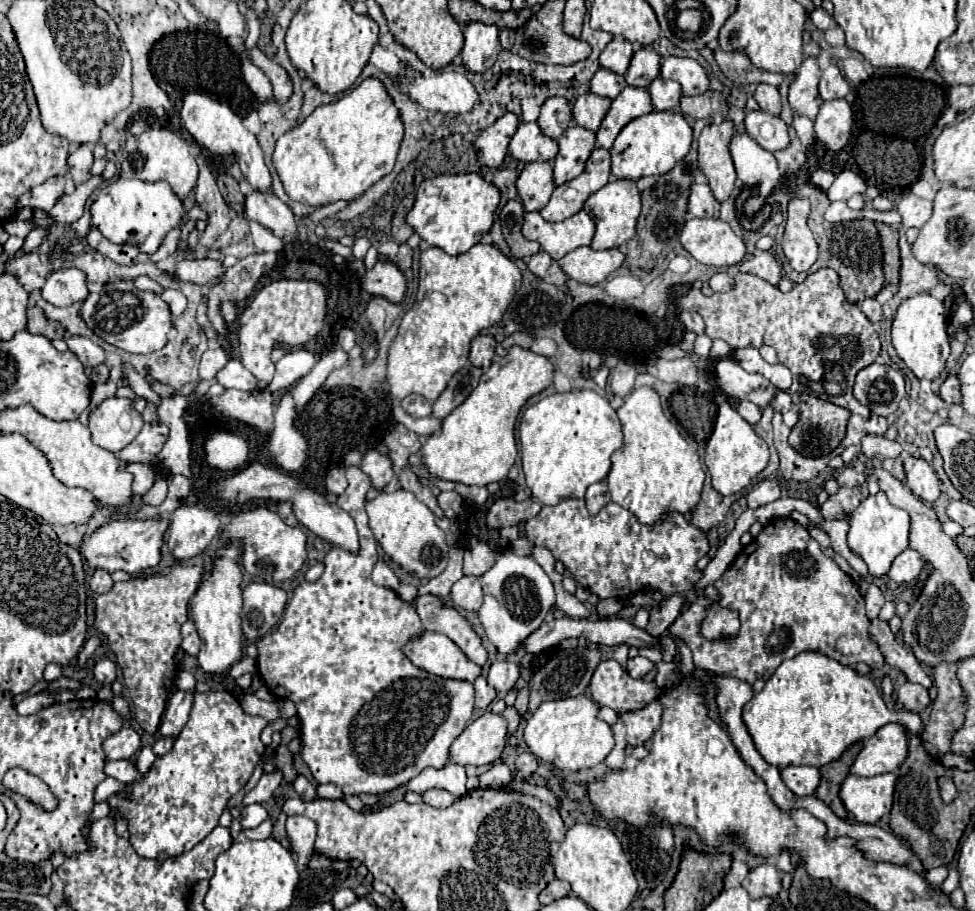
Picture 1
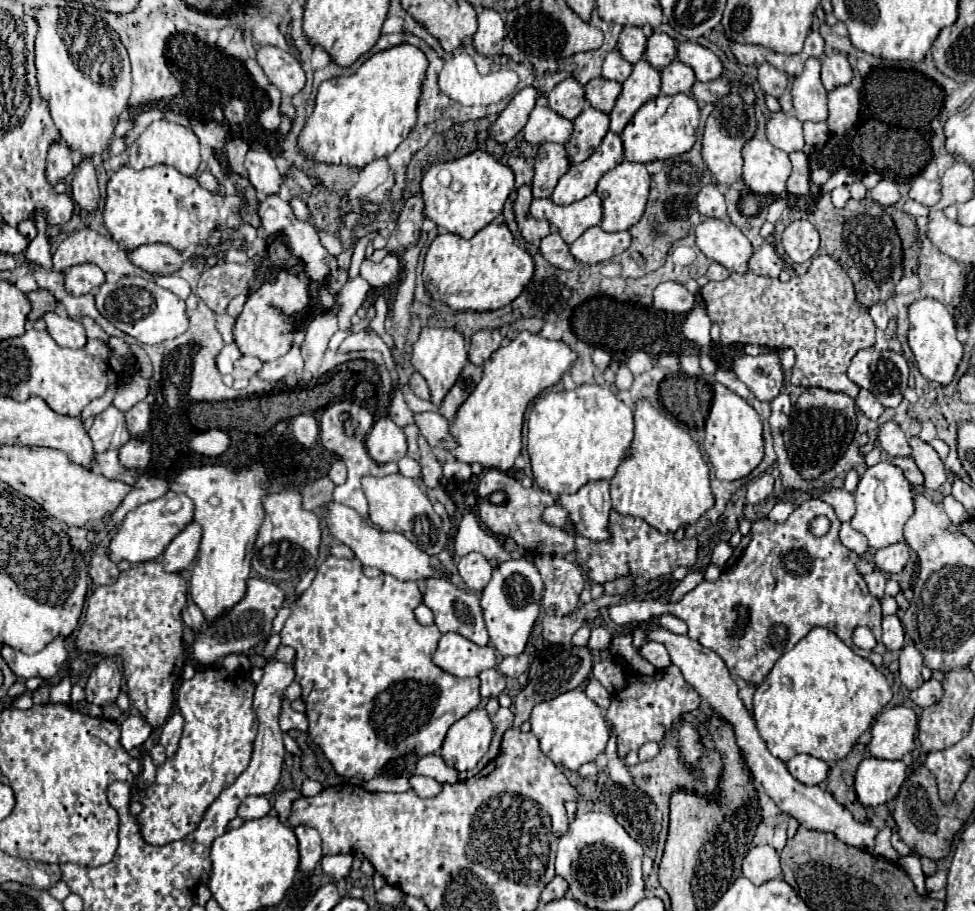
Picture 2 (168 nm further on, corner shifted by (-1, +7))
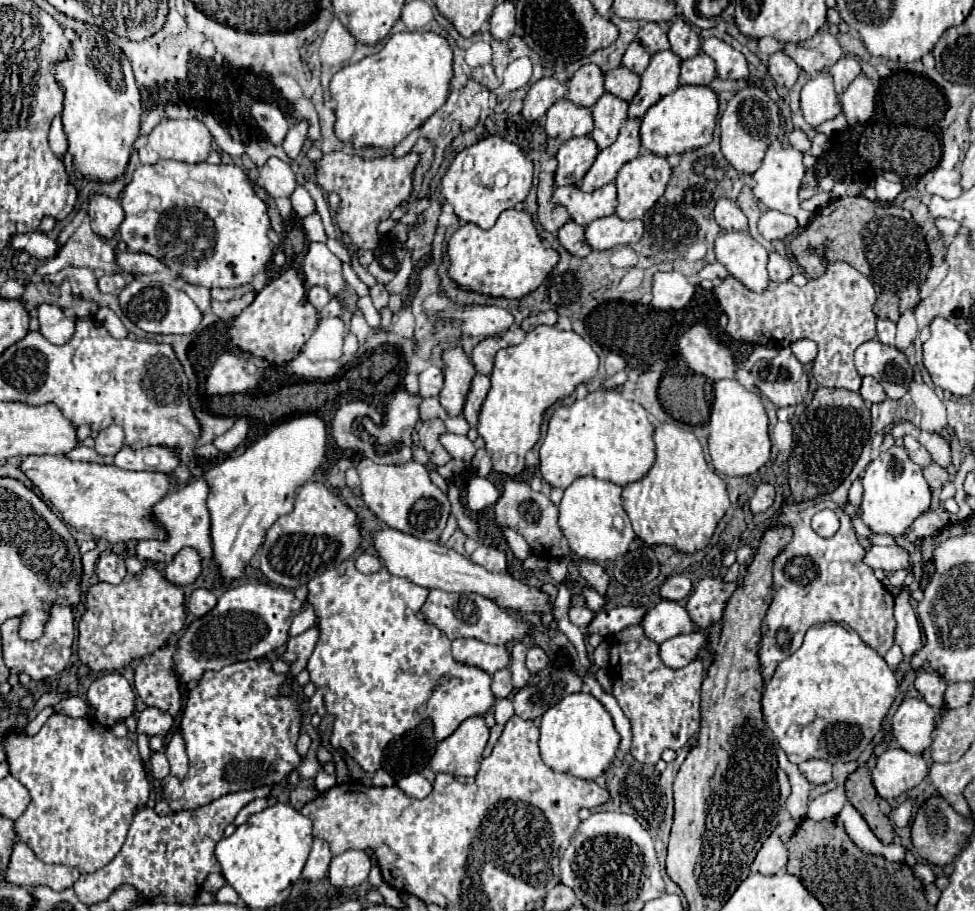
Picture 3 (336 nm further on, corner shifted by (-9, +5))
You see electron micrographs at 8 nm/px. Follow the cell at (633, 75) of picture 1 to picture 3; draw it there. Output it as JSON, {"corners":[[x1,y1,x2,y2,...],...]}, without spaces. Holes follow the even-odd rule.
{"corners":[[680,19,672,23,668,31,668,41,670,41,670,51,682,59,690,59,700,53,700,37]]}

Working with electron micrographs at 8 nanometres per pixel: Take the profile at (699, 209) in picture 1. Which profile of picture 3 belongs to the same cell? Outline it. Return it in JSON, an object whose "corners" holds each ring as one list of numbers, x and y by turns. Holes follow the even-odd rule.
{"corners":[[720,197,716,201,714,217,716,217,716,223,726,231,740,231,740,229,748,227,748,221,746,221,744,213,740,211,738,203,728,197]]}

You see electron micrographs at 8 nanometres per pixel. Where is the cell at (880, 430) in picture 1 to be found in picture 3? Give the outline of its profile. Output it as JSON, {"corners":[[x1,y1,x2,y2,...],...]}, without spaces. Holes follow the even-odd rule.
{"corners":[[868,377,862,379,860,395,862,395,862,399,864,399,866,403,870,403,870,405,874,405,874,403,882,403,882,401,886,399,886,395,884,395,880,383,876,383,876,379,868,379]]}

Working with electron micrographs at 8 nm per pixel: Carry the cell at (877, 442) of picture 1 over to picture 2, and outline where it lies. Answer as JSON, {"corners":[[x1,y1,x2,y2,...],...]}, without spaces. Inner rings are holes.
{"corners":[[888,421,880,427,878,433,878,445,890,455,890,457,910,457,912,449,908,445,906,435,902,433,902,429,898,427,898,423]]}

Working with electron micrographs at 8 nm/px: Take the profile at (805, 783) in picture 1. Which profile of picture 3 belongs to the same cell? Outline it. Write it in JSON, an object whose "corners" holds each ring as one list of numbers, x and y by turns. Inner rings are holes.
{"corners":[[810,759,798,765,800,773,812,783,812,785,824,785,832,781,832,765,822,759]]}

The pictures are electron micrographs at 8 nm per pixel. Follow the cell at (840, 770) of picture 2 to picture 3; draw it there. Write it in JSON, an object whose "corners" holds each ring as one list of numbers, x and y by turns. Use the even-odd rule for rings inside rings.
{"corners":[[872,755,864,765,860,765,856,771,852,771,846,779,846,797,848,803,864,817,868,827,874,831,874,835,882,843,892,843,894,839,894,827,890,821,890,805,876,795,876,789,872,787,870,771,876,765,876,757]]}

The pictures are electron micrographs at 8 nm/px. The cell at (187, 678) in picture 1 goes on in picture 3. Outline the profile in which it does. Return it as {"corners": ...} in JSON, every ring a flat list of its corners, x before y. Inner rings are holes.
{"corners":[[266,659,238,661,238,663,222,667,220,671,206,671,202,675,200,683,188,693,186,707,180,719,180,731,184,735,188,757,190,757,188,773,184,779,178,779,174,775,168,775,162,779,164,801,170,805,174,813,204,807,232,791,242,791,242,789,252,789,262,785,276,785,302,761,302,757,296,753,296,741,300,731,300,711,294,699,276,697,282,681,284,681,284,675,276,675,270,669,270,661]]}

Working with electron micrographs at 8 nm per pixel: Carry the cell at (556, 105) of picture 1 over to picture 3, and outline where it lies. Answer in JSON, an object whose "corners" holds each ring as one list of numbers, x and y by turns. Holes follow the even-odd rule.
{"corners":[[596,65,580,67,566,83,566,99,576,107,592,107,604,95,604,75]]}

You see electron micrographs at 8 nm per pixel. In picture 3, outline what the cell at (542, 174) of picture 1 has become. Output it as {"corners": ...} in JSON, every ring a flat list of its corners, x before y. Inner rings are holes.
{"corners":[[572,137,558,149,558,169,554,173,554,187,564,185,578,185,584,173,592,167,594,159,598,155,596,143,592,143,592,137]]}

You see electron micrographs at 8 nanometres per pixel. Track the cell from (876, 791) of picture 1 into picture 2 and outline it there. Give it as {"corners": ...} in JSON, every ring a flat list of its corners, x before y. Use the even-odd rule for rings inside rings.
{"corners":[[864,757,856,771,856,795,864,807,876,807,894,799,906,779,906,763,896,759]]}

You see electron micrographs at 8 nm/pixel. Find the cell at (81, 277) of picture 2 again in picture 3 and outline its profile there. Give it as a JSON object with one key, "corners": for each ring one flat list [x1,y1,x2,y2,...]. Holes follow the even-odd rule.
{"corners":[[116,273,98,277,98,289,102,293,118,293,120,287,124,287,124,285,126,285,126,279,122,275,116,275]]}

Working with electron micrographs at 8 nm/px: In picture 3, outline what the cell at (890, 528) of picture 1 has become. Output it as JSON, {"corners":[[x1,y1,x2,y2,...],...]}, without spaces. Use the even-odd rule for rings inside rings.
{"corners":[[890,447,886,453,880,453,868,465,866,475,862,477,862,485,862,521,870,527,872,533,890,535,894,539,904,537,912,521,930,507,930,487,922,477,922,469,908,459,904,447]]}

